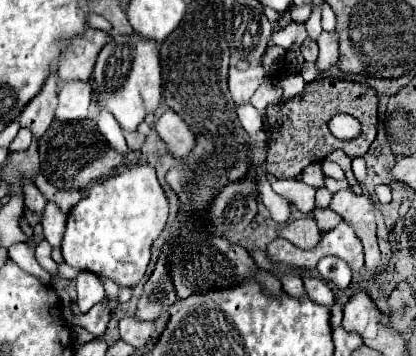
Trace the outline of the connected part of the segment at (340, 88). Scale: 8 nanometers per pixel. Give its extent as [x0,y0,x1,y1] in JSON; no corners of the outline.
[265,78,377,178]

